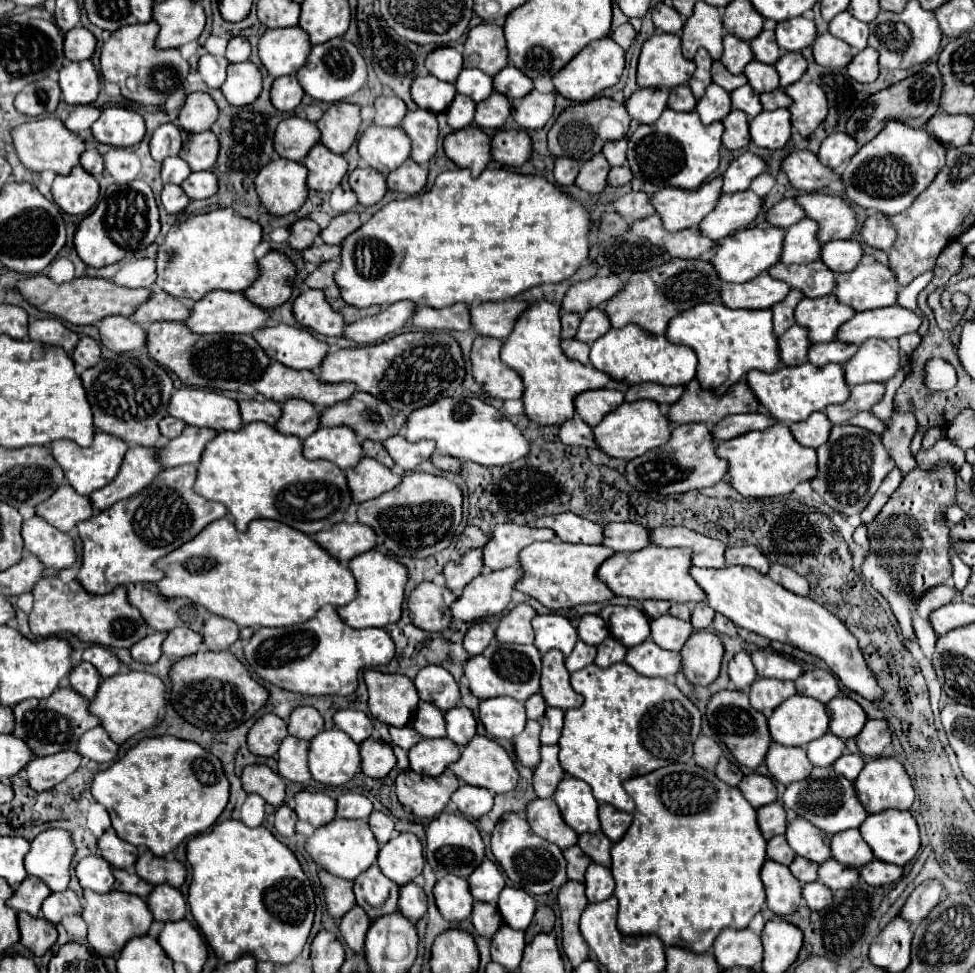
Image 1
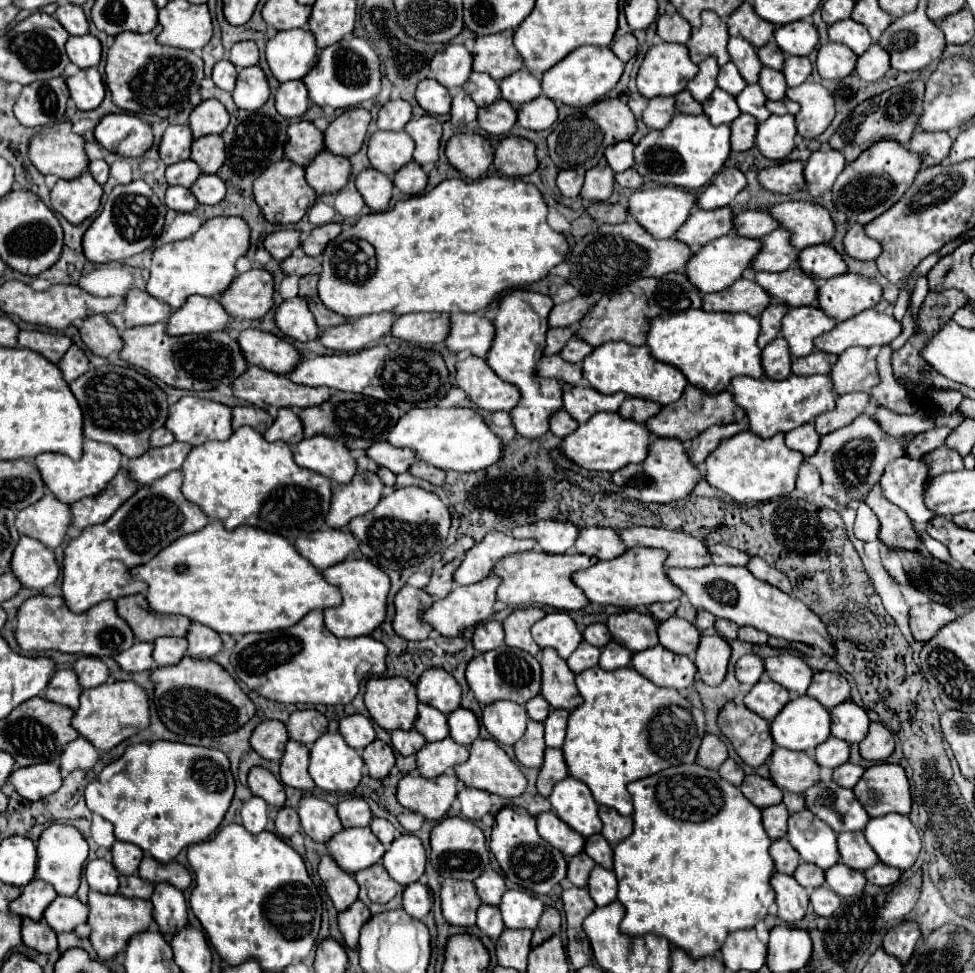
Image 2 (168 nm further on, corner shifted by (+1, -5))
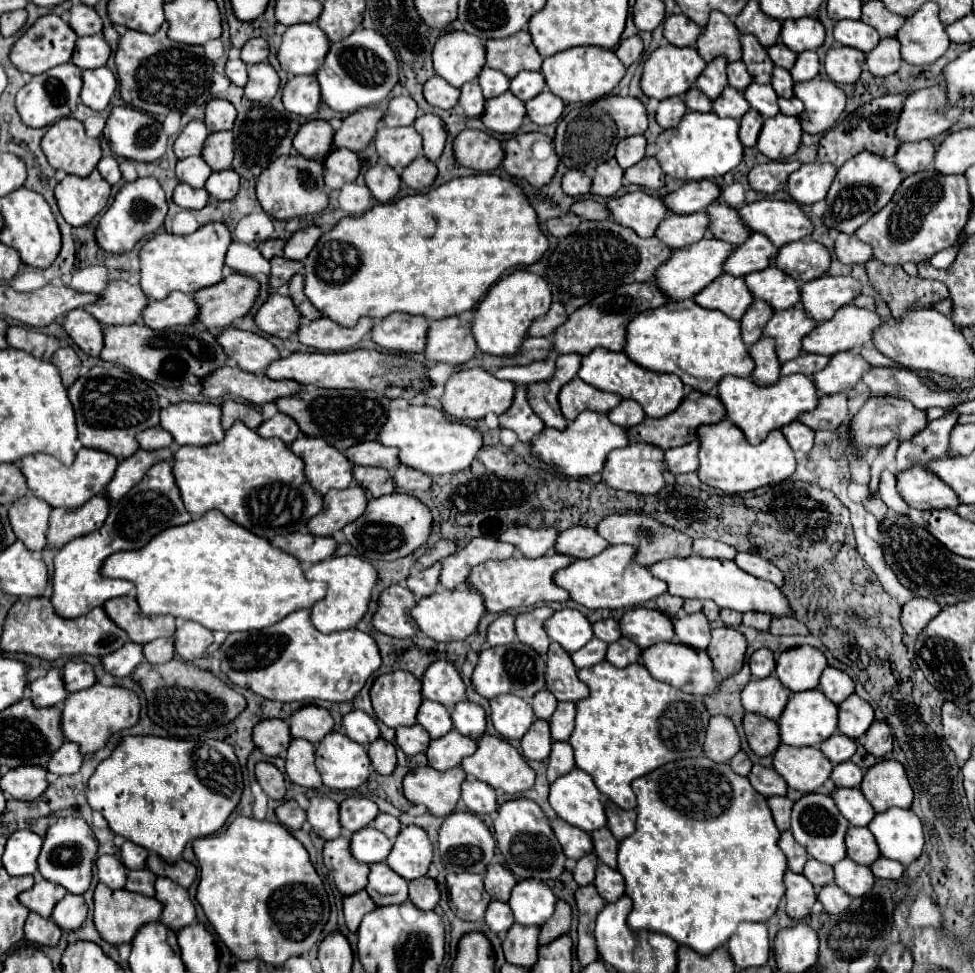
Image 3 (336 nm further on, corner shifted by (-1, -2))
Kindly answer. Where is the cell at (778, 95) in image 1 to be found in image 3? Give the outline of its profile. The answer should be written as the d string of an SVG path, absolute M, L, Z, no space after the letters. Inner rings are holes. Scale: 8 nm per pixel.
M780 97L778 103L780 103L780 111L784 115L792 115L792 117L798 117L802 113L802 109L804 109L804 103L798 97L792 97L792 99L782 99Z

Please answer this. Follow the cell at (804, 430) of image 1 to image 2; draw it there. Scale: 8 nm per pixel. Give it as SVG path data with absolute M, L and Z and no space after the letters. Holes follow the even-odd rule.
M802 424L802 428L794 428L794 432L786 432L786 444L792 450L802 452L804 456L812 456L818 450L820 436L814 428L814 424Z

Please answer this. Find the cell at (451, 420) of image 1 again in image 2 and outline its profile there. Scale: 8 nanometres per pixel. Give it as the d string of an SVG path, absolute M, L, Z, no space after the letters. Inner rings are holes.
M414 408L398 420L388 442L414 448L424 462L436 468L458 472L476 472L500 462L504 448L504 442L472 408Z

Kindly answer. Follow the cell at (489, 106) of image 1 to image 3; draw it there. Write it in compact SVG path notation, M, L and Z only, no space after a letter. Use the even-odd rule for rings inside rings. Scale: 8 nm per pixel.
M506 91L500 97L492 97L486 101L486 109L480 119L490 131L516 133L524 121L524 115L524 103L510 91Z

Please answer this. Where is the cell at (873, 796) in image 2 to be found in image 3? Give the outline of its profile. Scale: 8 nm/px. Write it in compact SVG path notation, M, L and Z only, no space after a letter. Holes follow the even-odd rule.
M882 759L872 765L864 775L860 791L872 803L876 813L882 813L890 807L908 809L914 799L906 771L902 763L894 759Z

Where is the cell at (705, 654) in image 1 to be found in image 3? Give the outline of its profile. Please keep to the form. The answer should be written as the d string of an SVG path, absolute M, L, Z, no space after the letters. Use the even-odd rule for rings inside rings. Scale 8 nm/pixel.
M732 627L712 629L712 641L708 645L708 655L714 661L714 669L720 677L730 677L738 673L744 665L746 637Z

